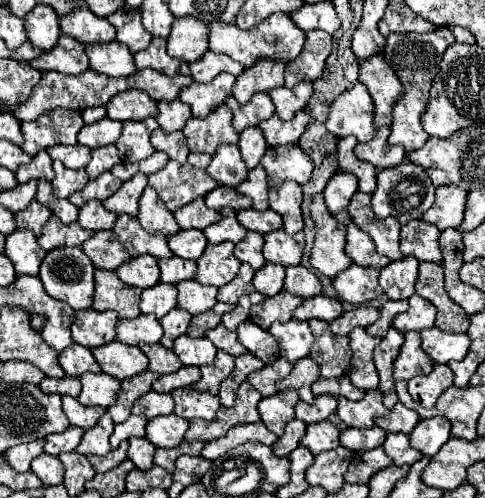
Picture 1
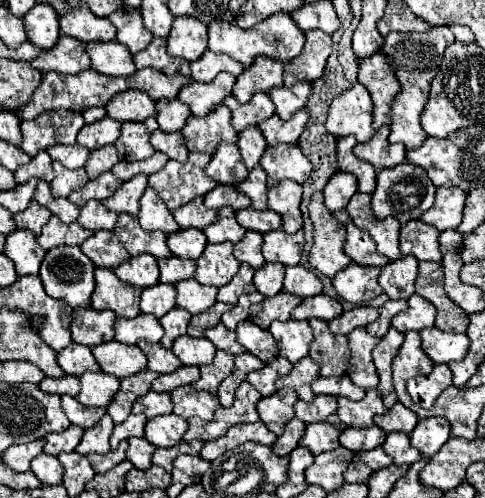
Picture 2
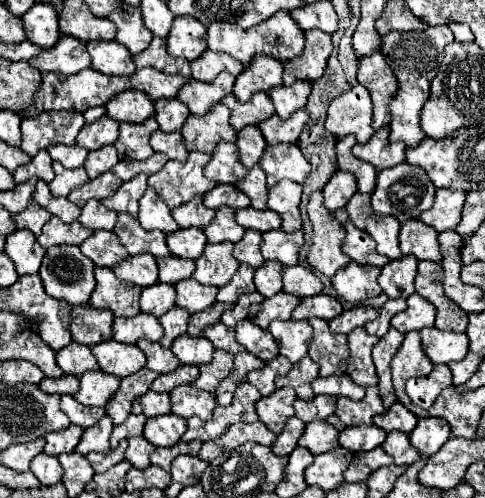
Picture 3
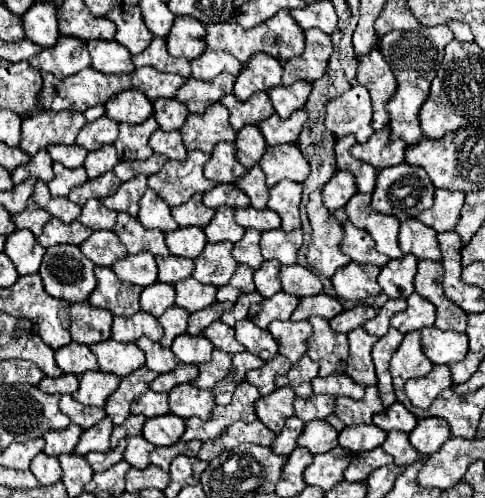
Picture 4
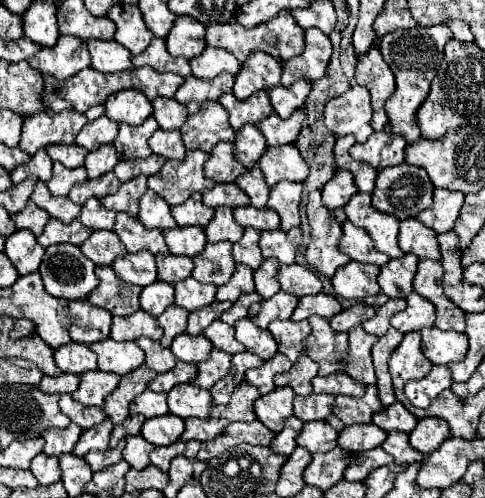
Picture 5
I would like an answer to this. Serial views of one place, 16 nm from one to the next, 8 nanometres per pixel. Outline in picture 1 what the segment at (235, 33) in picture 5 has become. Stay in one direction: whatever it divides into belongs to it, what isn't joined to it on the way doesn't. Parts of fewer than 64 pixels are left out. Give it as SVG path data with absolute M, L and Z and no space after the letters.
M284 12L272 14L270 18L256 24L256 28L252 28L252 30L242 30L236 24L218 24L218 22L210 24L210 50L228 54L230 58L238 60L246 68L252 66L260 56L280 60L280 62L290 62L292 58L296 58L302 52L304 40L306 40L306 34Z

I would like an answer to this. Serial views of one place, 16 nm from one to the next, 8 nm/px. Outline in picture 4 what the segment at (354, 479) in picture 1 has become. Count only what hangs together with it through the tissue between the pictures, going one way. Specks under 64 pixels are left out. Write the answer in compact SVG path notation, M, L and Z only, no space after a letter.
M374 448L368 452L358 452L352 456L350 466L344 472L344 478L348 482L364 482L368 478L368 474L380 466L388 466L392 464L392 456L388 456L382 448Z

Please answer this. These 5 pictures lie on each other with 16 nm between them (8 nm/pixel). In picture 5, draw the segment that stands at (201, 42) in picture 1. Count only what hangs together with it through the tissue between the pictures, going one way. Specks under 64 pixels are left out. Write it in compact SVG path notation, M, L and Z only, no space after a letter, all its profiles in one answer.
M178 16L174 22L174 28L166 36L166 46L172 56L200 56L206 48L204 40L204 24L198 20L192 20L192 16Z

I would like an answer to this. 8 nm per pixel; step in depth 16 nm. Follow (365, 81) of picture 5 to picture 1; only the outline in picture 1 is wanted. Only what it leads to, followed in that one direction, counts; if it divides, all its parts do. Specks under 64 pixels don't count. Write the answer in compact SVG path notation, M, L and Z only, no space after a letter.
M370 56L370 60L362 60L360 62L360 76L358 76L358 80L368 88L370 96L374 100L374 128L390 126L392 124L392 104L402 94L402 84L396 78L394 70L386 64L384 56Z

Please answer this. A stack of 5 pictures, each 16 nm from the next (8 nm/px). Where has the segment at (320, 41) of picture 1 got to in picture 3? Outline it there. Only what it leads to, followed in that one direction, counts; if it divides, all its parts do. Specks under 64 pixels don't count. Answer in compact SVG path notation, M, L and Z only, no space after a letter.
M308 30L306 32L306 48L300 56L288 60L284 64L284 86L292 86L296 80L314 82L324 74L328 58L332 54L332 40L322 30Z

